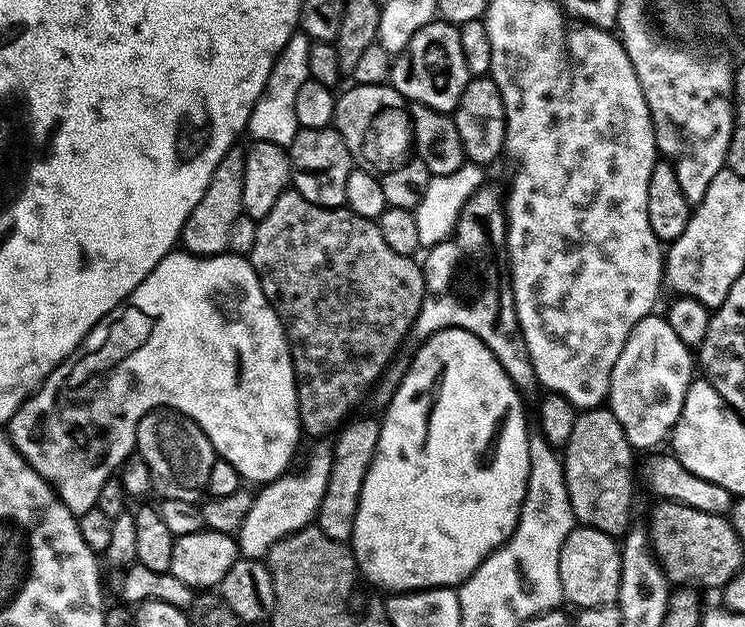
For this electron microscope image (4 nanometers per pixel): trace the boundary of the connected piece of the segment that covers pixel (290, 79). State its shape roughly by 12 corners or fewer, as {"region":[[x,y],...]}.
{"region":[[310,41],[286,42],[248,119],[253,141],[292,143]]}

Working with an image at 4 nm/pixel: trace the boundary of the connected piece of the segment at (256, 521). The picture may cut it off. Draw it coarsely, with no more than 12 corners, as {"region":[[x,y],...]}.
{"region":[[332,444],[308,465],[253,495],[238,533],[241,557],[259,560],[316,519]]}

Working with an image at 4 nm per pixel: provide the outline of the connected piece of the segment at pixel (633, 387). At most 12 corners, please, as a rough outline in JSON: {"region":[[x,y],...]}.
{"region":[[649,314],[610,374],[607,407],[636,450],[669,439],[693,353]]}

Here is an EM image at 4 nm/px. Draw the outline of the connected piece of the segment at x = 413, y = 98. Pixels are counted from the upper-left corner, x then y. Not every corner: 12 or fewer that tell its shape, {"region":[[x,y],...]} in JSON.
{"region":[[435,19],[410,38],[405,101],[455,113],[469,82],[460,29]]}

